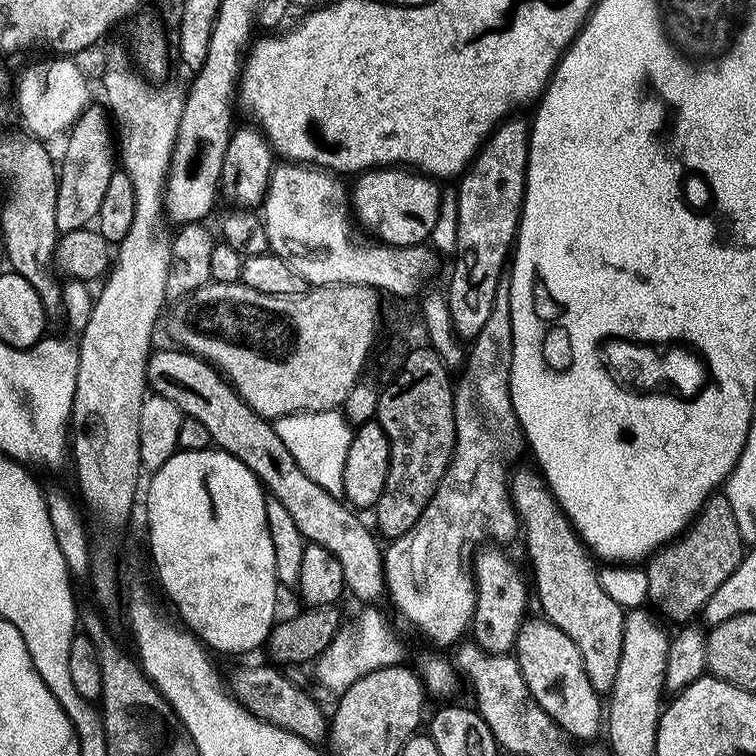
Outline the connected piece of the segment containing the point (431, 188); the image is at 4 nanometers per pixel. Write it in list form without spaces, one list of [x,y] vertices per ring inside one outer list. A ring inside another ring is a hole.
[[[389,166],[361,172],[355,180],[356,185],[352,184],[350,188],[351,211],[359,227],[368,231],[365,233],[371,234],[381,244],[394,247],[423,244],[431,237],[442,199],[442,191],[436,185],[439,183],[433,177]]]

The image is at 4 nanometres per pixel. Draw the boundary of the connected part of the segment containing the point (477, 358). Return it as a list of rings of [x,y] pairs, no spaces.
[[[502,282],[486,326],[478,330],[467,349],[464,381],[454,388],[456,452],[418,522],[383,549],[387,599],[392,599],[393,606],[436,644],[455,645],[463,637],[460,635],[469,631],[476,600],[474,553],[485,542],[508,540],[518,532],[508,463],[526,441],[510,398],[513,350],[510,294],[508,284]]]

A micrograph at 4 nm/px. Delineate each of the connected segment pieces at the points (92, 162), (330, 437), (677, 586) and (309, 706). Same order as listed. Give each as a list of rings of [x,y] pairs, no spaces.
[[[98,102],[88,105],[68,130],[64,142],[55,200],[56,229],[62,234],[87,227],[95,219],[107,183],[116,171],[116,146],[107,107]]]
[[[331,408],[321,412],[295,412],[277,418],[274,427],[278,438],[282,438],[282,443],[286,445],[286,450],[290,450],[302,474],[322,486],[322,490],[326,490],[331,496],[343,497],[342,470],[346,470],[346,453],[350,451],[354,431],[343,411]]]
[[[727,495],[709,496],[696,519],[672,543],[653,552],[647,561],[648,600],[651,607],[664,620],[695,621],[692,619],[695,616],[697,619],[703,613],[710,594],[714,594],[714,590],[718,590],[718,586],[722,586],[722,582],[734,574],[745,555],[746,545],[740,536],[738,522],[734,522]]]
[[[276,666],[268,668],[236,668],[230,676],[230,692],[237,702],[250,714],[259,720],[278,726],[287,732],[298,734],[308,744],[317,746],[325,743],[330,727],[329,717],[324,716],[320,704],[308,692],[303,692],[292,680],[283,676],[281,669]]]

